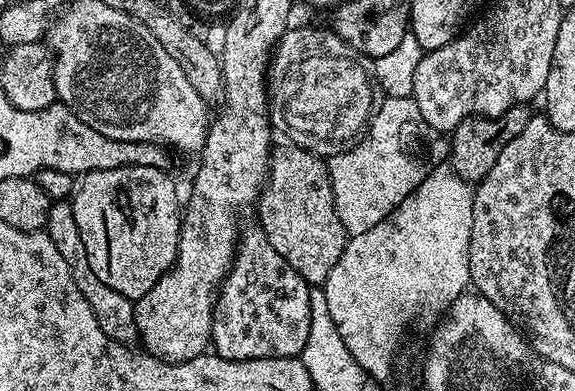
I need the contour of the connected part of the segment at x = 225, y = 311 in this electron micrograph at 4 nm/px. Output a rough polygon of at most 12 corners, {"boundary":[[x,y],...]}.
{"boundary":[[244,227],[214,355],[302,357],[312,285]]}

